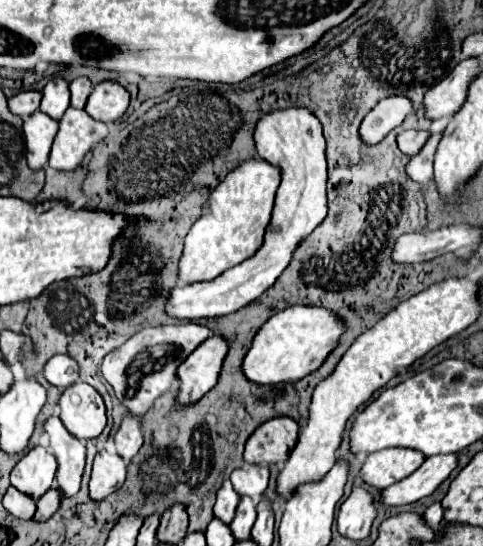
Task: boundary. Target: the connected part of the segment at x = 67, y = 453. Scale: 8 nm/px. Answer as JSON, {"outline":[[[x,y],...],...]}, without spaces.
{"outline":[[[50,416],[44,422],[44,430],[50,438],[48,450],[58,462],[56,488],[62,492],[62,498],[70,498],[80,490],[80,480],[86,464],[86,446],[66,432],[58,416]]]}

